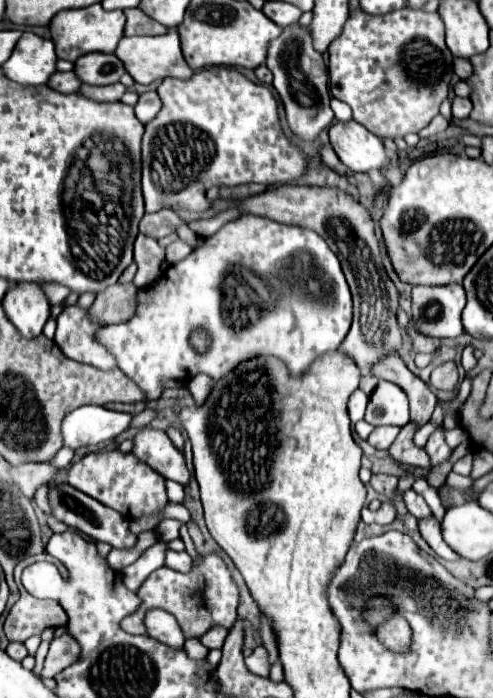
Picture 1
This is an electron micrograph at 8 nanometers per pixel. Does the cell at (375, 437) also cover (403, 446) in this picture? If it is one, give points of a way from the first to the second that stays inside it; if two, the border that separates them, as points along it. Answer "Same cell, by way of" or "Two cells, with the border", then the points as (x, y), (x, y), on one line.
Two cells, with the border (387, 452), (388, 448), (390, 448), (390, 446), (394, 443), (394, 440), (396, 440), (396, 438), (398, 437), (401, 427)

